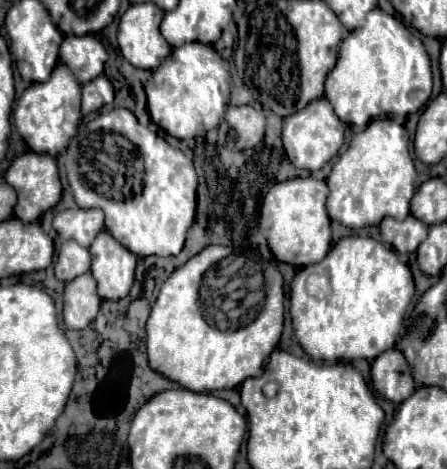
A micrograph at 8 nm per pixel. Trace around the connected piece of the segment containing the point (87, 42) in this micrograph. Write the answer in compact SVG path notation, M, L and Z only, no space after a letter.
M67 35L59 47L57 65L67 65L79 83L87 83L103 73L105 61L107 51L95 35Z

